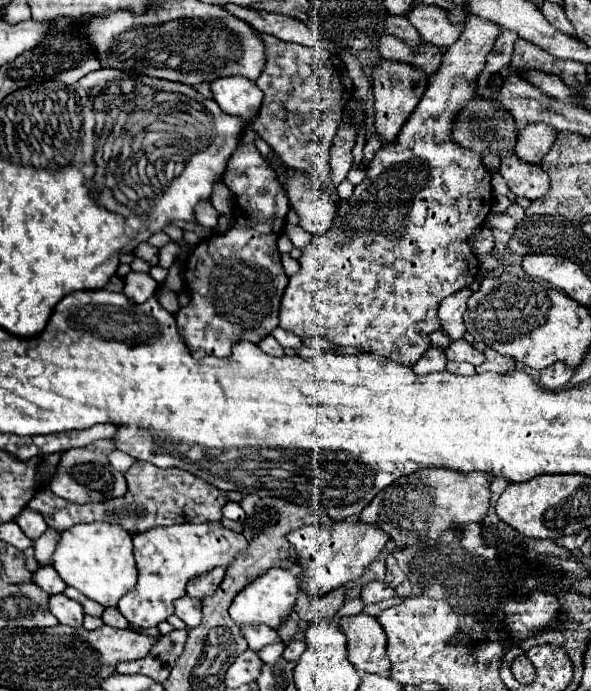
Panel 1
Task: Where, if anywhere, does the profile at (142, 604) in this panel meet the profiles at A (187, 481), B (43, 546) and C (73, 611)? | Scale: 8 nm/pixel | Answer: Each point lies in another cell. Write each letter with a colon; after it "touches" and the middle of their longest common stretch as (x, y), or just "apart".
A: touches (175, 524)
B: apart
C: apart

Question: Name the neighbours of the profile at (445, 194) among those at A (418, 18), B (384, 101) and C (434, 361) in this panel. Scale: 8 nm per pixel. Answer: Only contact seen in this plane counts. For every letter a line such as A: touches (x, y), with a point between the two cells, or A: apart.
A: touches (457, 37)
B: touches (410, 114)
C: touches (420, 356)

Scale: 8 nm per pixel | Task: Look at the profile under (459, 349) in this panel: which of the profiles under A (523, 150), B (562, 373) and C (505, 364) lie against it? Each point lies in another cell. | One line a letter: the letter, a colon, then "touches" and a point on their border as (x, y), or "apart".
A: apart
B: apart
C: touches (483, 361)

